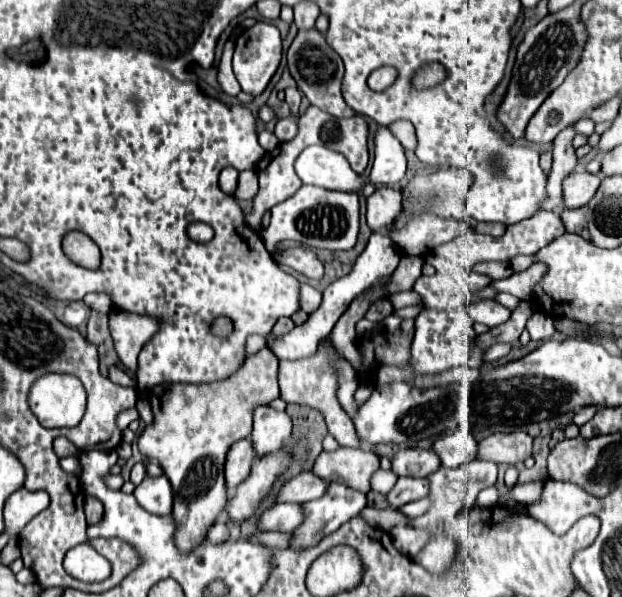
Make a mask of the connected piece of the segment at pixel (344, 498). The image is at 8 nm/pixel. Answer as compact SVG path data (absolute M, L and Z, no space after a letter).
M330 483L324 497L302 505L306 519L294 531L292 547L310 547L334 533L366 507L366 495L340 483Z

